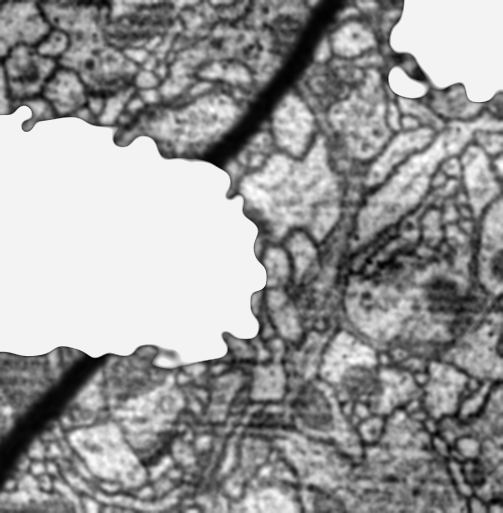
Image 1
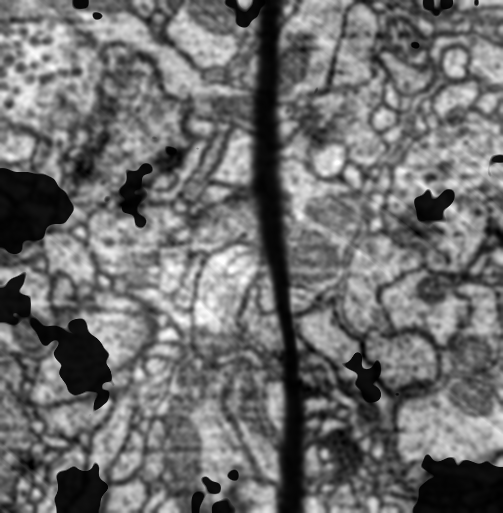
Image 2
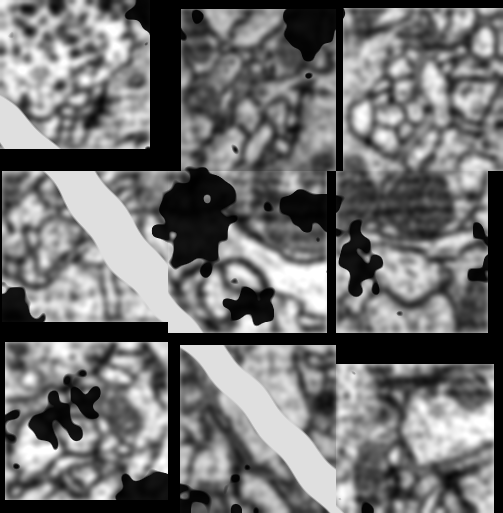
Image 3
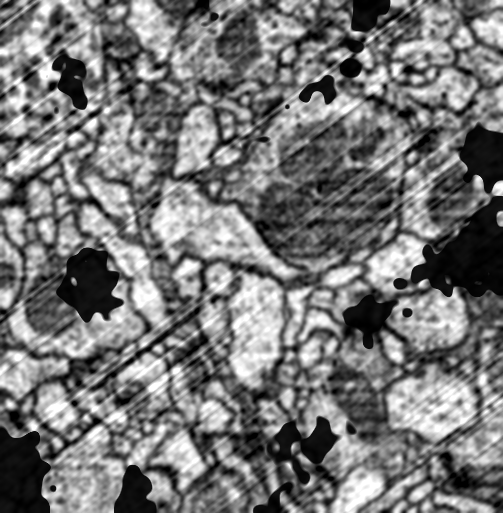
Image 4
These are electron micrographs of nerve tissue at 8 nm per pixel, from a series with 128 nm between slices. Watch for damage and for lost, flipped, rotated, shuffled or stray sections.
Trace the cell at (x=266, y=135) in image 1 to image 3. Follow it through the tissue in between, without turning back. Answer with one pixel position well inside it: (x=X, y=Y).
(x=255, y=146)

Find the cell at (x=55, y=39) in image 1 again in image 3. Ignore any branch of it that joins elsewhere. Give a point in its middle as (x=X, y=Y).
(x=482, y=40)

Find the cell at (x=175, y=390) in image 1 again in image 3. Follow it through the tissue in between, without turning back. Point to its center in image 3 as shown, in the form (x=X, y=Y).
(x=356, y=429)

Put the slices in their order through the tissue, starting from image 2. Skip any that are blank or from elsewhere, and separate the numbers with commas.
2, 3, 4, 1

